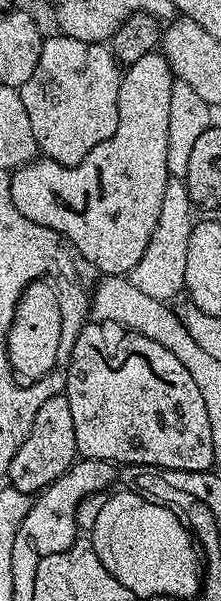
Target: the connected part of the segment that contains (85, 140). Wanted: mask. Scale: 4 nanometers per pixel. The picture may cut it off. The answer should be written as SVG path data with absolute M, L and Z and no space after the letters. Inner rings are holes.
M56 35L44 39L37 66L19 91L40 151L62 166L76 166L116 131L122 73L104 43Z

